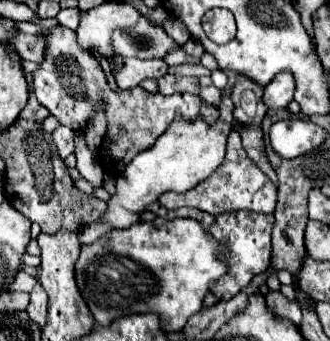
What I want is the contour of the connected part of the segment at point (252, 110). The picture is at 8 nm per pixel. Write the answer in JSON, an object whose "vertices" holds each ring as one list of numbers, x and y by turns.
{"vertices":[[237,75,231,99,235,103,233,117,239,125,261,125,265,117,265,103,263,103,263,87,245,75]]}

